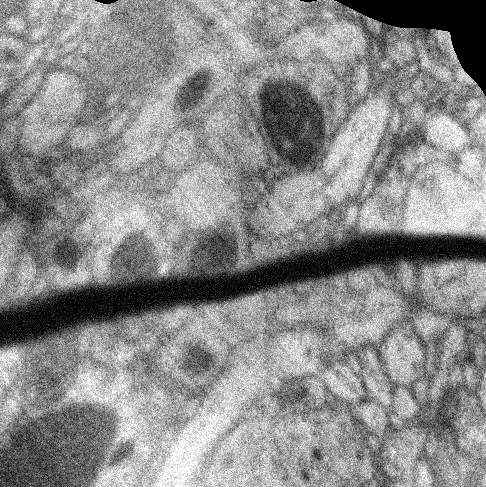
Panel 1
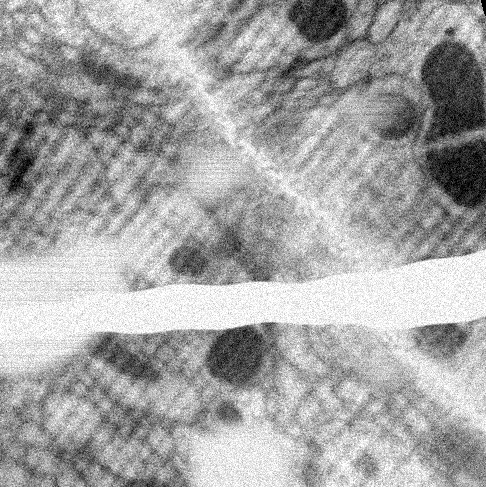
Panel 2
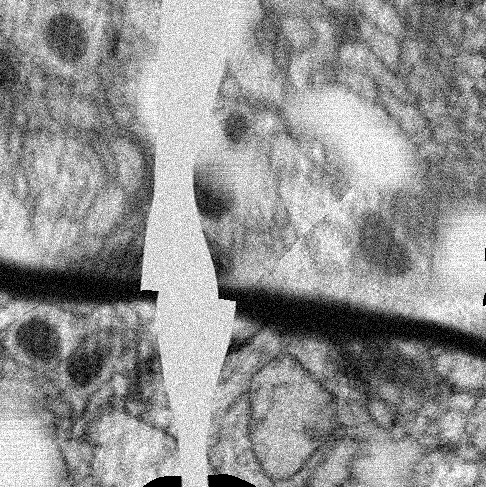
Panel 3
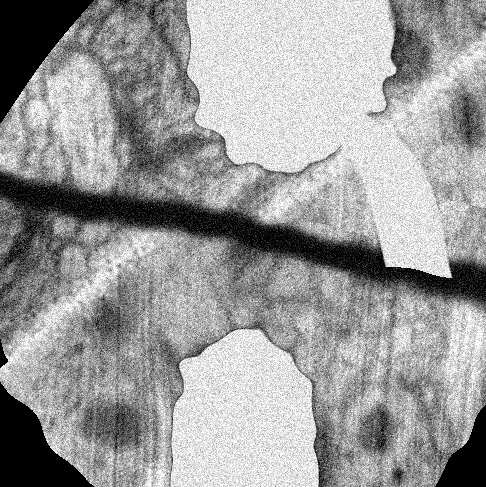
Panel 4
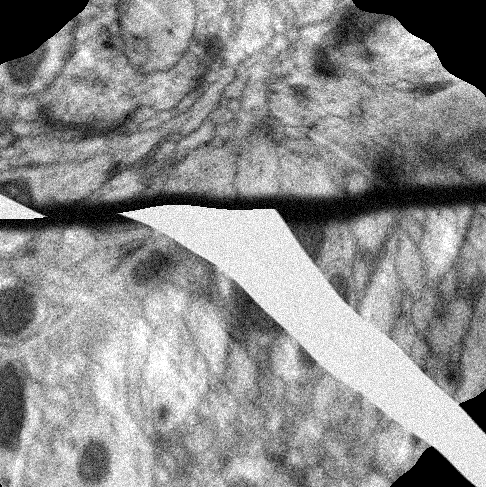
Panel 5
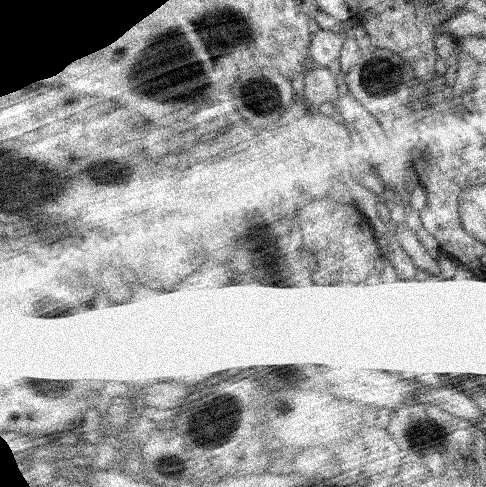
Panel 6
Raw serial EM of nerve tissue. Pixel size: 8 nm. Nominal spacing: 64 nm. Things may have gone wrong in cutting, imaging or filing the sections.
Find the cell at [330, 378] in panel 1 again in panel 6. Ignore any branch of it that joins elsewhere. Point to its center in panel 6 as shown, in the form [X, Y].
[320, 87]

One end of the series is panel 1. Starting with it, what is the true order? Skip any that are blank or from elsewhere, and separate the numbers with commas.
1, 4, 3, 6, 5, 2

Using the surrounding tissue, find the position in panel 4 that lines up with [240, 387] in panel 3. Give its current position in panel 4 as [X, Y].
[174, 105]

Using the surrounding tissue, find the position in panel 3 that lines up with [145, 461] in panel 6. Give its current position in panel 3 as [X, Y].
[225, 107]

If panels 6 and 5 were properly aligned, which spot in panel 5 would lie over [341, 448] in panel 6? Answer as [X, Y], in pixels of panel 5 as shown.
[338, 172]

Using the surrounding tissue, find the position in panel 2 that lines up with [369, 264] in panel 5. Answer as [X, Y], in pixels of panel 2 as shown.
[193, 422]

